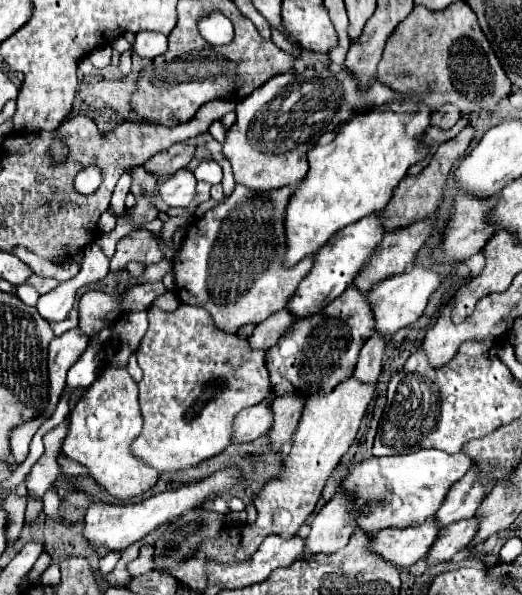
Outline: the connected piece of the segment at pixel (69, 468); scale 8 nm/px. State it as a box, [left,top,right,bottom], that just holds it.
[60,455,86,477]

